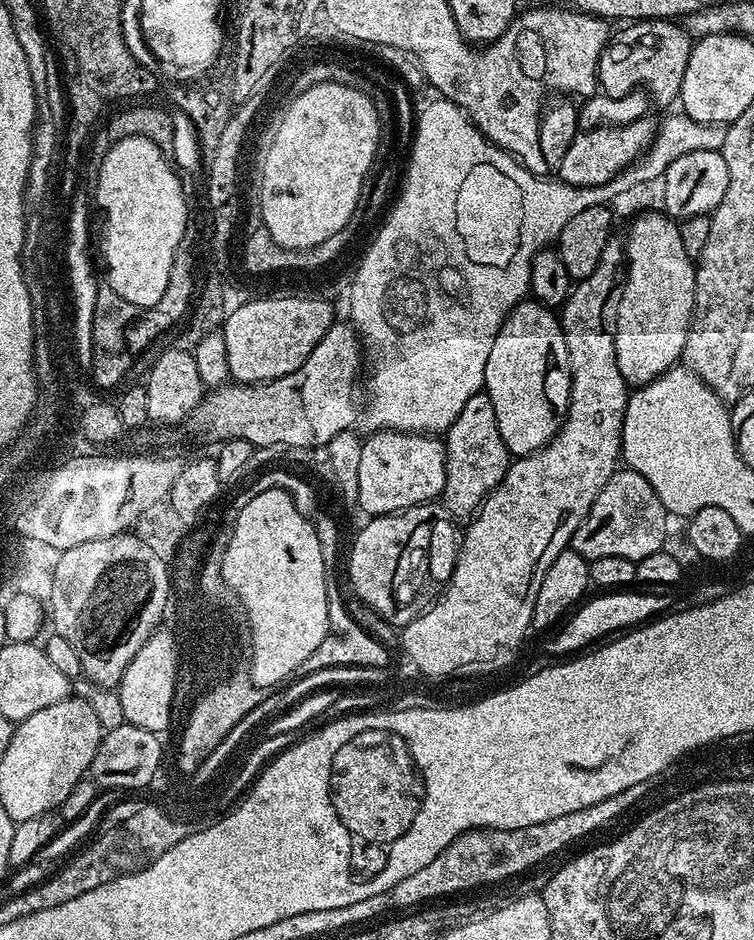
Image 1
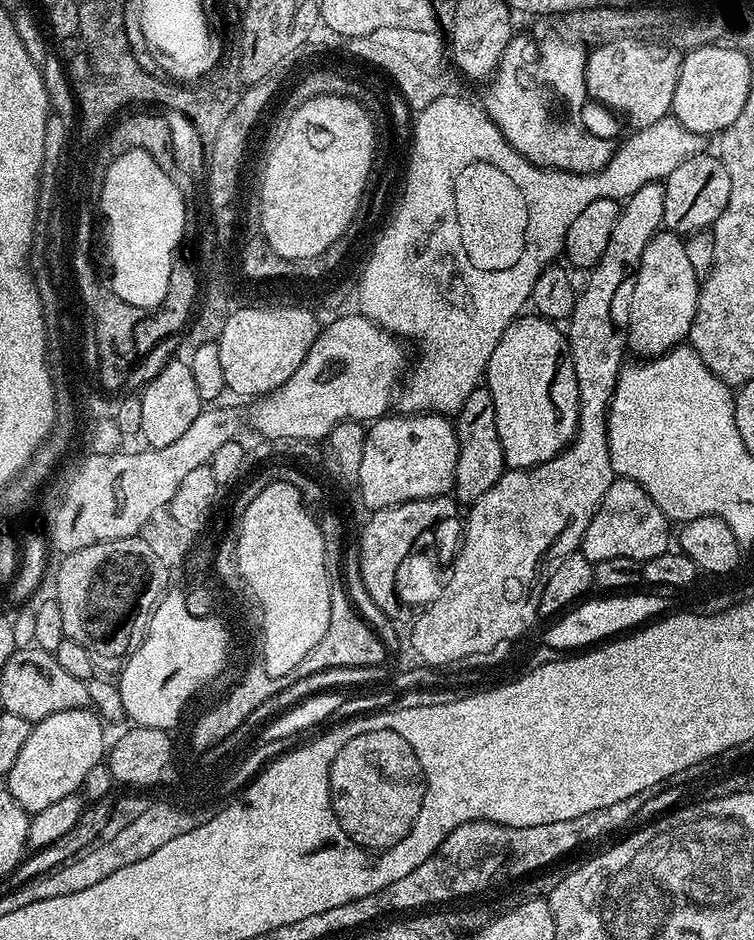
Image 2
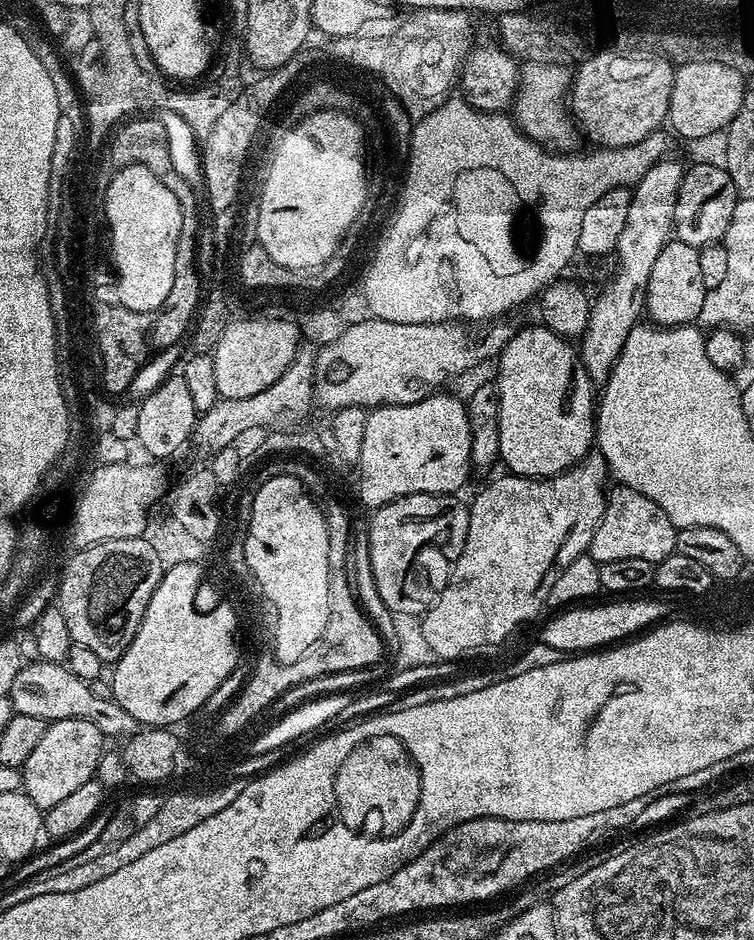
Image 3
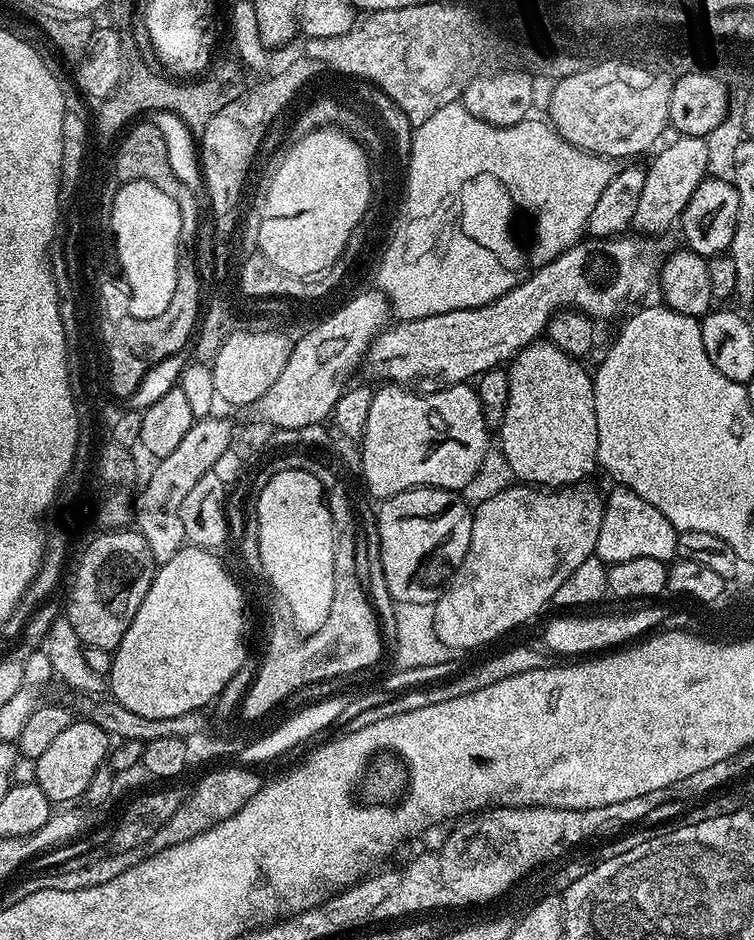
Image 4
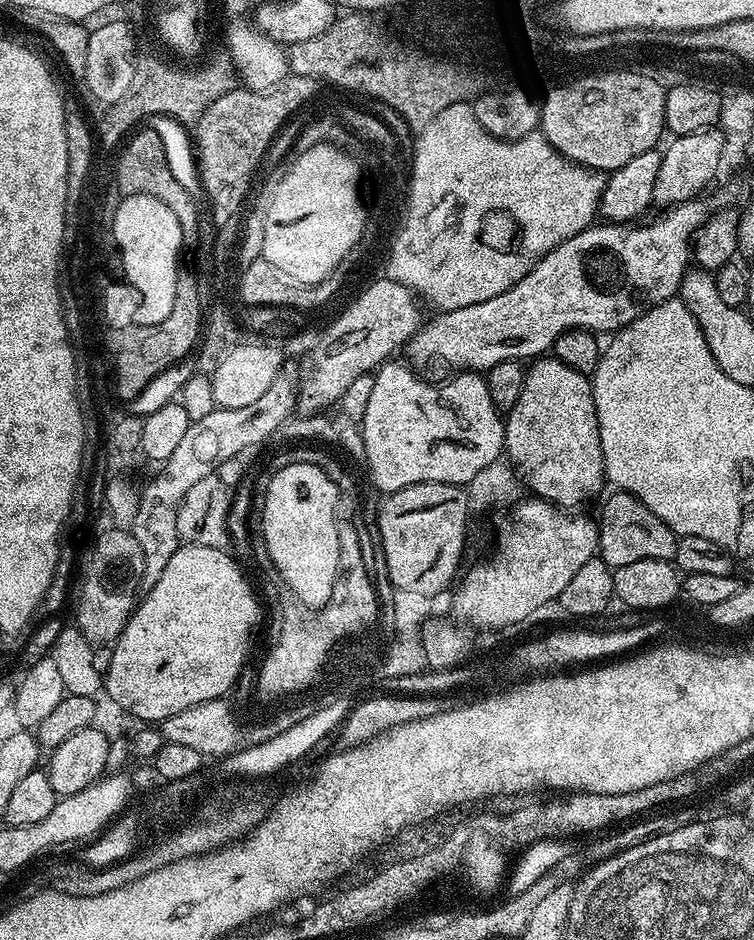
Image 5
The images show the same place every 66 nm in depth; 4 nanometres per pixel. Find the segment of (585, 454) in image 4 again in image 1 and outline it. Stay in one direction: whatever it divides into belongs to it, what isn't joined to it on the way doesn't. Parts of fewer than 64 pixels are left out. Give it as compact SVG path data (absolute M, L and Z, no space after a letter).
M521 300L508 313L494 346L490 346L483 386L494 406L498 434L506 442L509 457L529 456L558 434L568 413L571 385L570 354L559 315L538 300Z

